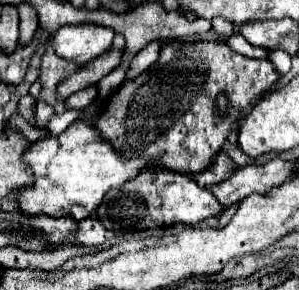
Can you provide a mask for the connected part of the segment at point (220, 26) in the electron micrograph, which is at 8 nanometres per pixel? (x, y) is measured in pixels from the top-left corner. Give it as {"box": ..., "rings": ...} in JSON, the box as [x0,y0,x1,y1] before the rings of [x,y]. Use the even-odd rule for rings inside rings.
{"box":[211,17,237,39],"rings":[[[217,17],[217,19],[215,19],[215,21],[211,21],[211,23],[213,23],[215,33],[217,33],[219,37],[223,37],[223,39],[237,35],[235,25],[233,25],[233,23],[229,23],[229,21],[225,21],[225,19],[221,19],[221,17]]]}

